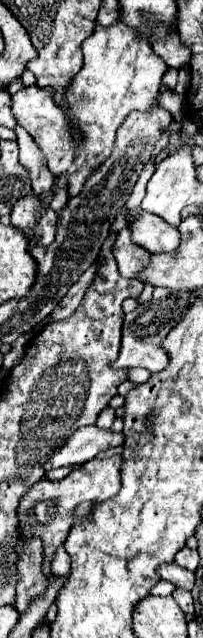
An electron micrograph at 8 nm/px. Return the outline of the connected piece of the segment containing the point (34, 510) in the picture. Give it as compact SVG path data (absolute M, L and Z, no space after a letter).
M110 456L110 458L92 458L86 464L82 464L80 468L72 470L64 480L60 482L50 482L50 480L40 480L36 482L36 486L32 486L32 490L22 498L20 506L18 506L18 514L20 514L20 526L24 526L24 530L32 532L32 534L40 534L40 538L44 538L44 574L50 576L50 564L52 558L56 554L56 548L64 544L64 540L68 538L68 530L74 524L74 510L78 504L82 502L104 502L108 498L112 498L118 490L120 490L120 466L122 466L122 456Z

